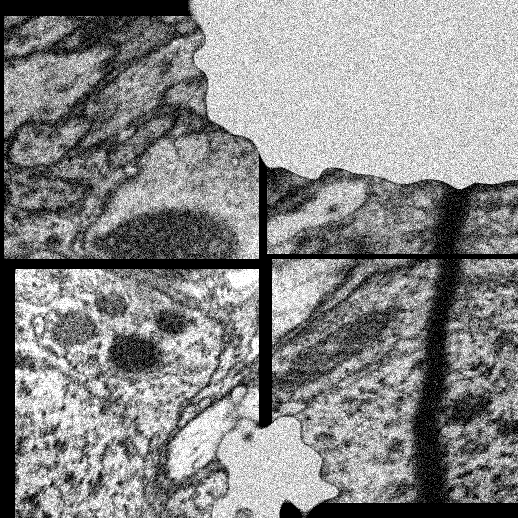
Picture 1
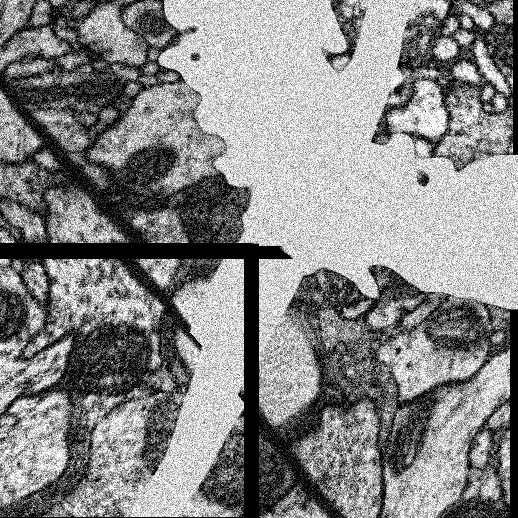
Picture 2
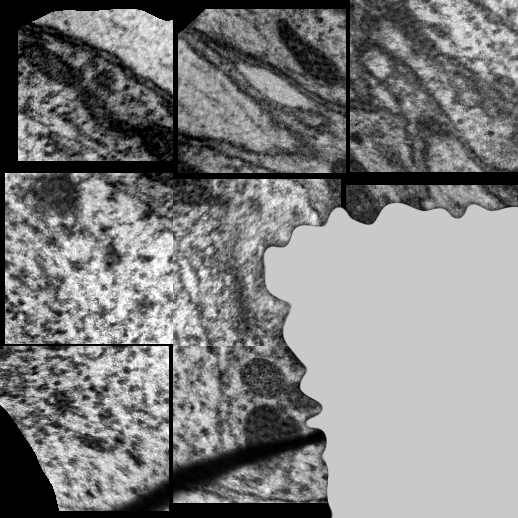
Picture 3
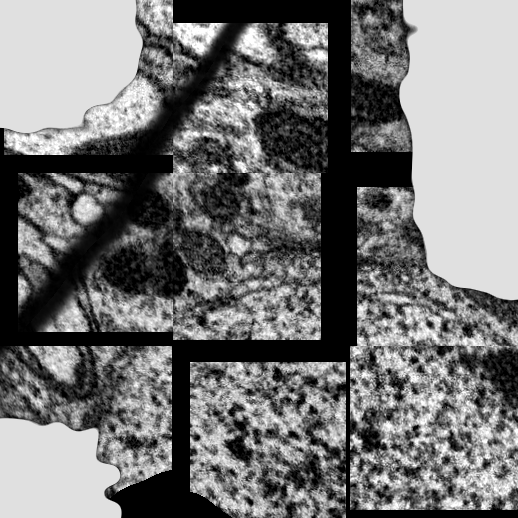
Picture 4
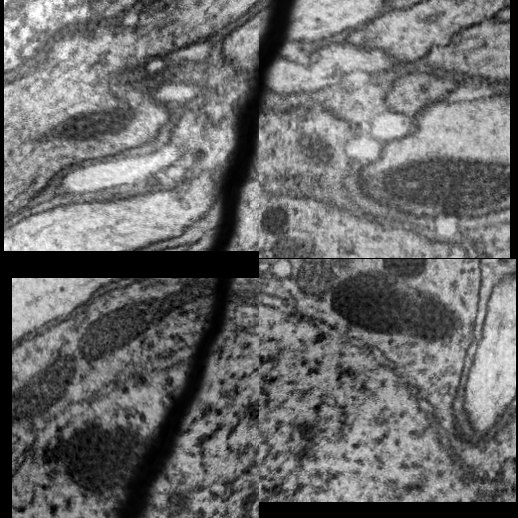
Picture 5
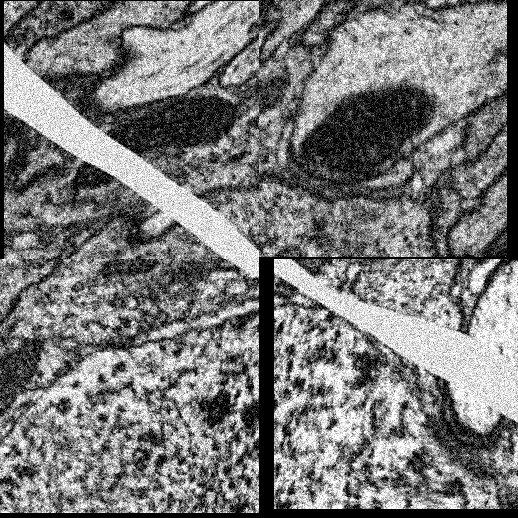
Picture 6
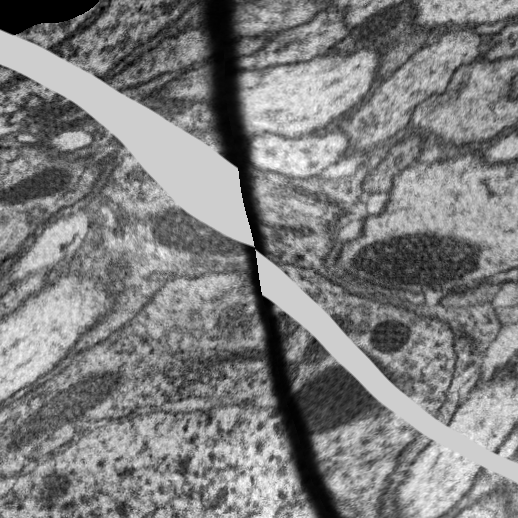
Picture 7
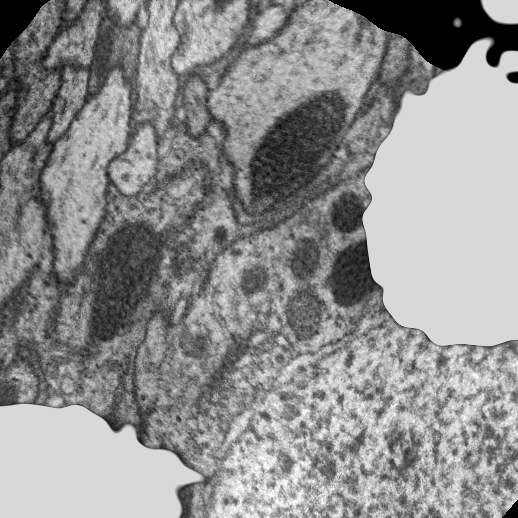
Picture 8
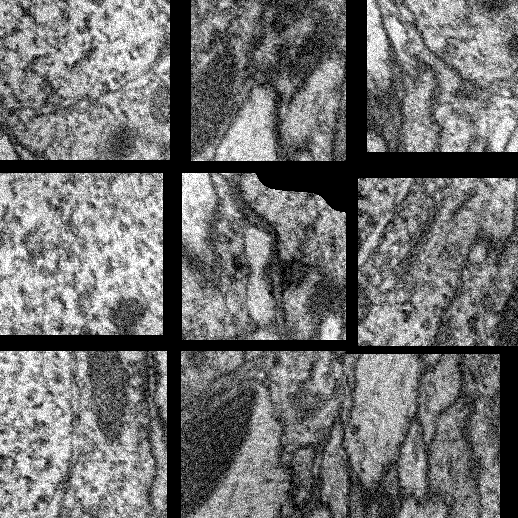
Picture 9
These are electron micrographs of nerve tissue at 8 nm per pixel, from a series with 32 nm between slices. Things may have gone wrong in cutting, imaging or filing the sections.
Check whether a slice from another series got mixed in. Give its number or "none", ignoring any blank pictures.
2

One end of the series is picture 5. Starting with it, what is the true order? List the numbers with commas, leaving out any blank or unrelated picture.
5, 4, 3, 7, 8, 1, 9, 6

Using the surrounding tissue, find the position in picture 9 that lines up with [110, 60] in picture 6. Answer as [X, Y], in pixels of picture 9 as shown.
[293, 119]

